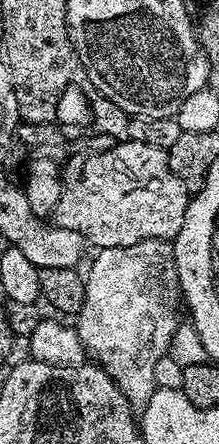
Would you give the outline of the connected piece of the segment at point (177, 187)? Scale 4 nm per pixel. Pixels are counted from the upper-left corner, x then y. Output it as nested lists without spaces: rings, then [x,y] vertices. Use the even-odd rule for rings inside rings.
[[[120,140],[113,146],[113,150],[82,159],[69,174],[67,171],[55,225],[79,230],[96,248],[129,246],[147,238],[175,238],[186,216],[190,191],[170,168],[168,151],[131,140]]]

